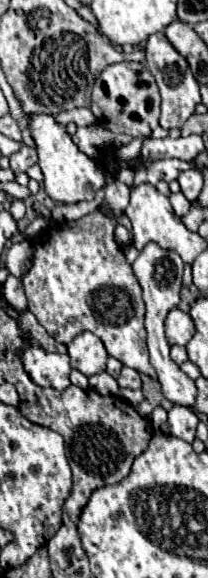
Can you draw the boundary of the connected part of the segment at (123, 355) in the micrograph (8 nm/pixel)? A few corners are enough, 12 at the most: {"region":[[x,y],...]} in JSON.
{"region":[[107,211],[33,243],[29,311],[57,343],[91,331],[155,379],[141,287]]}

